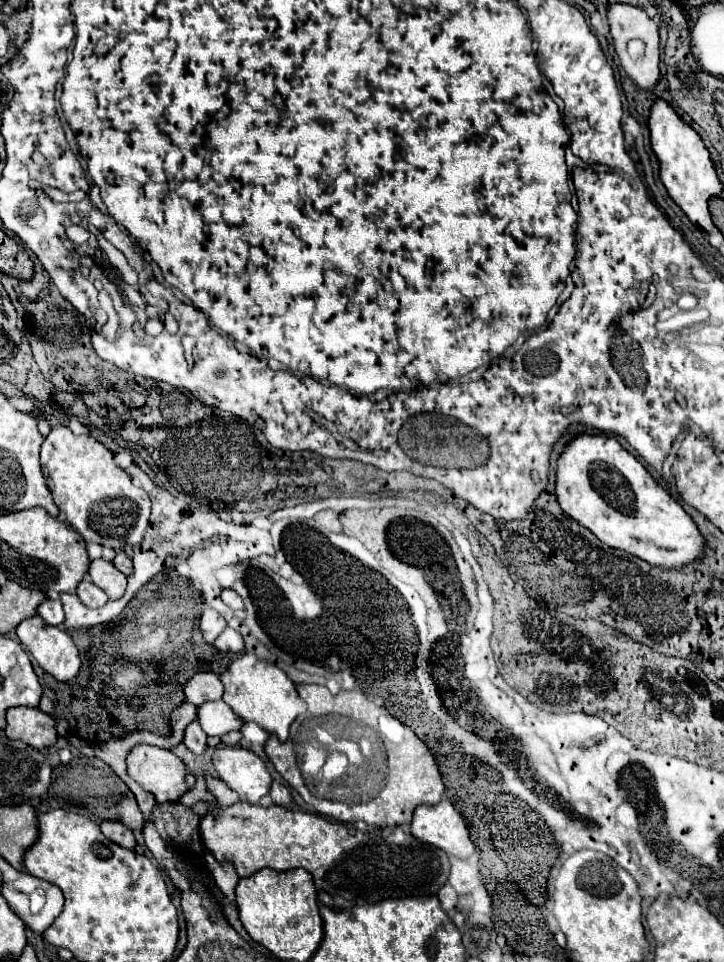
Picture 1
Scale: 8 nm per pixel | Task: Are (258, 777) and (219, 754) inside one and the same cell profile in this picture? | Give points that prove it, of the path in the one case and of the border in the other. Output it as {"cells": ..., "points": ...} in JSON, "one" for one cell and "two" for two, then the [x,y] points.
{"cells":"one","points":[[237,762]]}

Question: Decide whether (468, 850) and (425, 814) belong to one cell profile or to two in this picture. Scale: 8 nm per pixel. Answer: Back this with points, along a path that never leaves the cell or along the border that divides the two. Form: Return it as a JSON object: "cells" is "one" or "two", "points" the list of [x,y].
{"cells":"one","points":[[447,830]]}

